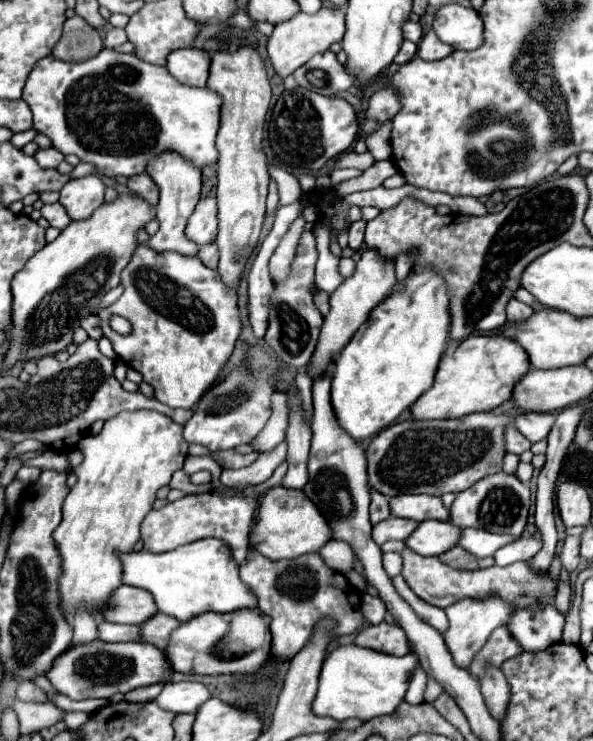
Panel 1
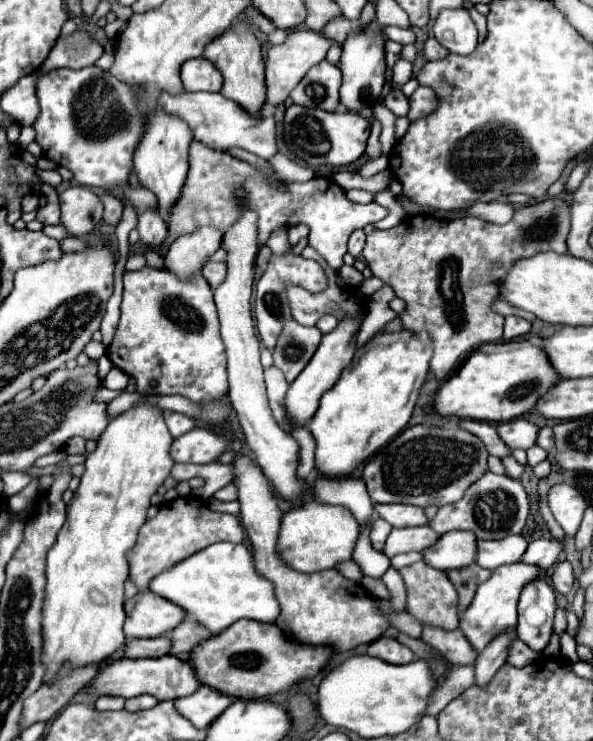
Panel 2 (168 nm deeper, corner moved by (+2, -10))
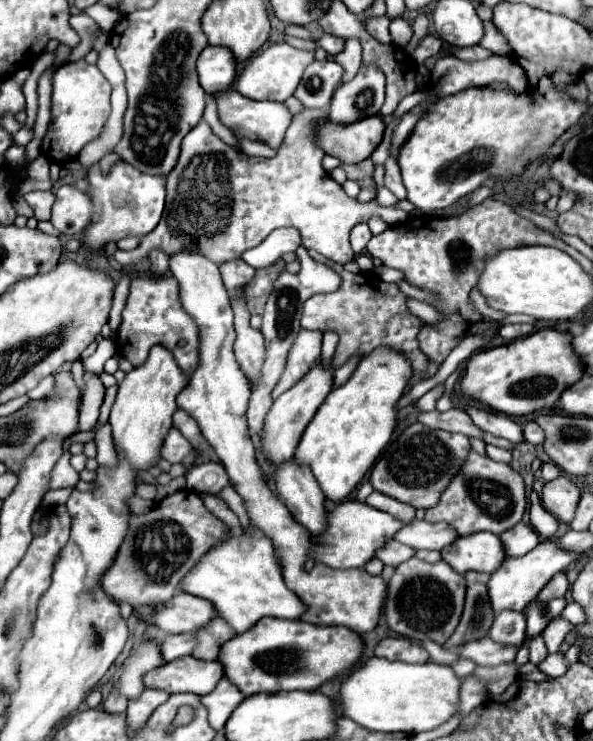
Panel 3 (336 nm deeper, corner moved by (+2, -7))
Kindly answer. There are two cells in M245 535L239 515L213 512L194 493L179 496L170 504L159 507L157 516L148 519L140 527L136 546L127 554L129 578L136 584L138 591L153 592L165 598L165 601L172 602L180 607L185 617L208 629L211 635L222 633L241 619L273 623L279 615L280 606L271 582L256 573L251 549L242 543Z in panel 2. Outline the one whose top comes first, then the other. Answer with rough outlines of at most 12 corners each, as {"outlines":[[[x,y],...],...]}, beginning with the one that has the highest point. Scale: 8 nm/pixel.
{"outlines":[[[196,494],[159,507],[127,558],[138,591],[209,545],[241,544],[239,515]],[[217,542],[148,589],[222,633],[273,623],[273,585],[244,543]]]}

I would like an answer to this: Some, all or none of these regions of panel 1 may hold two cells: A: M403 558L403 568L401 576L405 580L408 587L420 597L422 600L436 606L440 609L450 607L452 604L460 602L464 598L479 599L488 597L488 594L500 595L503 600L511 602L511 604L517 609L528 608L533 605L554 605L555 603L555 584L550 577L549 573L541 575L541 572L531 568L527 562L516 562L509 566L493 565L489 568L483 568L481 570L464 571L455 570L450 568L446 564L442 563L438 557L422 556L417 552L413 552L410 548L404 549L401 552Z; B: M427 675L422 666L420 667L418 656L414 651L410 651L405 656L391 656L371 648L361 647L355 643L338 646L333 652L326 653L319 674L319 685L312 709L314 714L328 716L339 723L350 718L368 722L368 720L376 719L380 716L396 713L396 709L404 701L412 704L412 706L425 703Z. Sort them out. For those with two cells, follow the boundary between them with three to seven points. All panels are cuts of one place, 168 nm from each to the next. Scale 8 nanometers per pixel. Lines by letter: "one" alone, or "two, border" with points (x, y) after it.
A: one
B: two, border (419, 665), (409, 679), (403, 697), (405, 700)

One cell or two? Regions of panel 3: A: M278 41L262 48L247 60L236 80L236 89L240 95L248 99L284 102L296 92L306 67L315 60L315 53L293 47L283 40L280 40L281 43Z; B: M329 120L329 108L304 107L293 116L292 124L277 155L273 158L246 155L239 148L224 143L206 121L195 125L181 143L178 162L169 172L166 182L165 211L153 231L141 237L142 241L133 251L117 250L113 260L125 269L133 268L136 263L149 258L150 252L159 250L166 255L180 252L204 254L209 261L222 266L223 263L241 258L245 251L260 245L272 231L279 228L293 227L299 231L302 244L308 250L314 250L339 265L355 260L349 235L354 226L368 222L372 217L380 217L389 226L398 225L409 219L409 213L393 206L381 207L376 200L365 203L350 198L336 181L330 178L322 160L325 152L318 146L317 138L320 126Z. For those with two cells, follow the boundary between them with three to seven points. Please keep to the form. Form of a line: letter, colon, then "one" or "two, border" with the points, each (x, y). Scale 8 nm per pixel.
A: one
B: one

